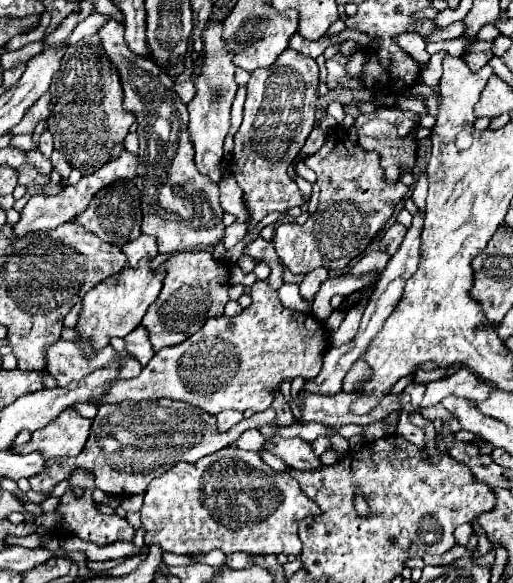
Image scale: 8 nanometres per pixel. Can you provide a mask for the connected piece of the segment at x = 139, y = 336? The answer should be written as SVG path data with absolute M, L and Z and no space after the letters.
M136 327L132 333L128 333L128 337L124 337L126 341L126 353L140 361L140 365L148 365L148 361L154 357L152 353L152 345L148 345L148 333L144 333L144 327Z

